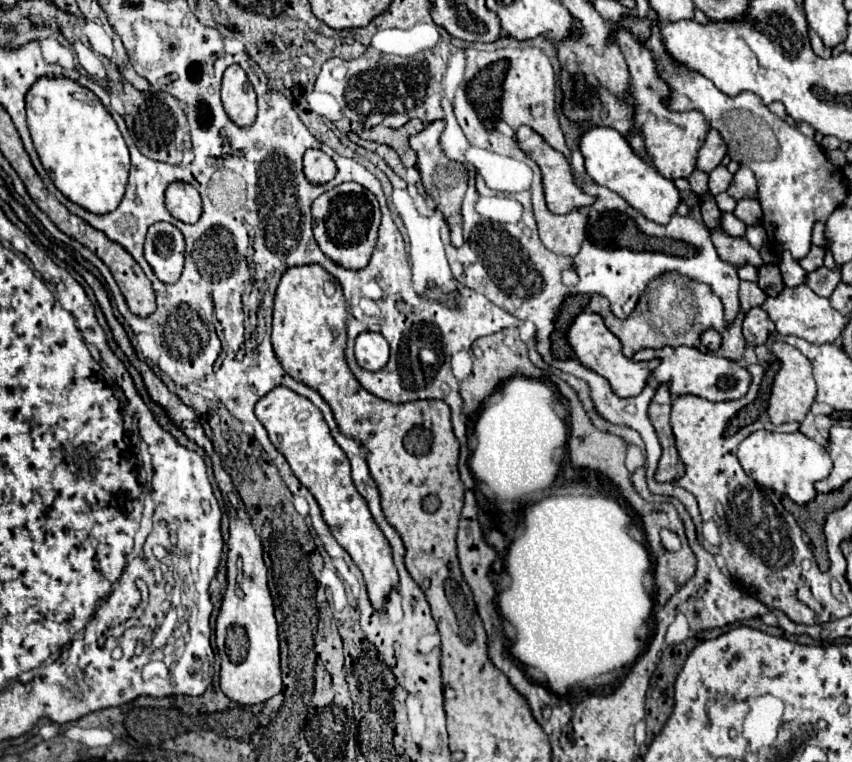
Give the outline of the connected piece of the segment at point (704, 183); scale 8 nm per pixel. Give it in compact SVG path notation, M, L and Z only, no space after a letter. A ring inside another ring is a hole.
M694 170L690 176L688 176L688 182L690 182L690 188L700 196L700 194L706 194L708 192L708 174L702 172L702 170Z

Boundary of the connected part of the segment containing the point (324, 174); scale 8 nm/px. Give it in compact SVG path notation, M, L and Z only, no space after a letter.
M308 150L304 154L304 174L312 184L324 184L336 176L336 164L322 150Z

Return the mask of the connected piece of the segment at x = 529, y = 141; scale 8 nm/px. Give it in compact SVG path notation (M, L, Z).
M522 126L522 128L518 128L516 136L518 136L520 148L522 148L530 158L534 158L536 164L540 166L540 170L542 170L546 204L548 204L548 208L550 208L554 214L570 214L572 210L580 210L580 208L590 206L590 204L596 202L594 196L590 196L590 194L586 194L586 192L580 190L580 186L576 184L576 180L574 180L574 176L572 176L570 162L564 158L564 154L556 152L538 132L534 132L534 130L528 128L528 126Z

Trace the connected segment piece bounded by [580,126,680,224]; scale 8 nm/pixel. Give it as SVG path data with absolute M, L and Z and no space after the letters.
M592 126L580 136L580 152L584 156L586 172L596 184L606 186L618 196L622 196L632 208L640 210L648 220L668 224L670 216L676 212L680 204L678 188L672 180L660 176L652 164L644 162L636 152L632 152L628 140L620 132L616 132L614 128Z

